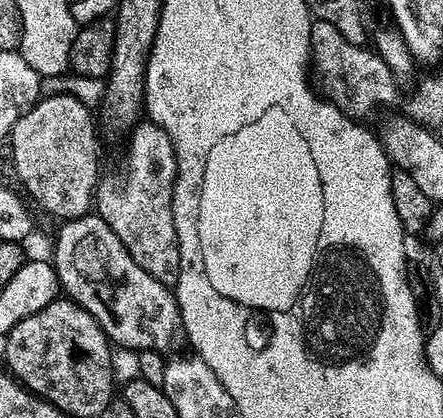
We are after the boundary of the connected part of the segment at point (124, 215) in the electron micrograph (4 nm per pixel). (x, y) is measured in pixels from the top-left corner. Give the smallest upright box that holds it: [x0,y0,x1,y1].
[93,122,181,286]

